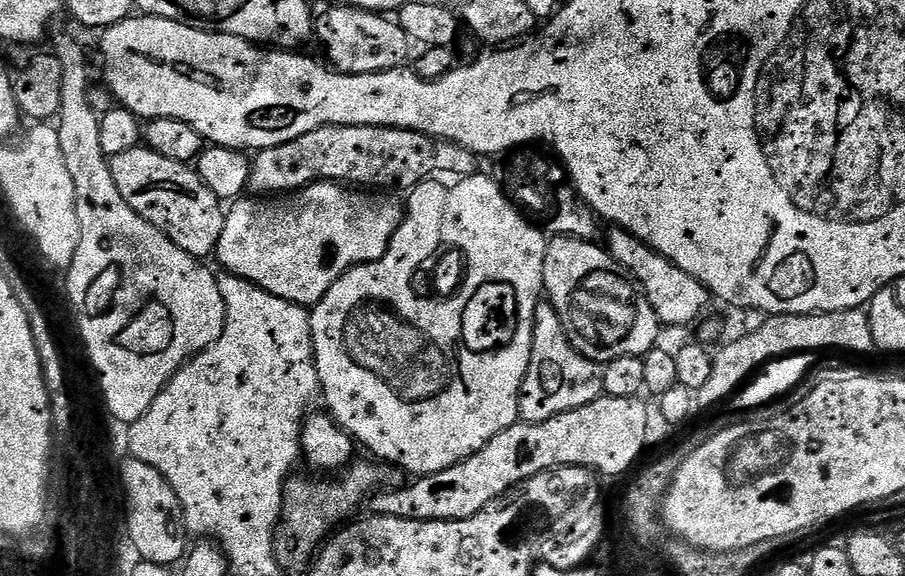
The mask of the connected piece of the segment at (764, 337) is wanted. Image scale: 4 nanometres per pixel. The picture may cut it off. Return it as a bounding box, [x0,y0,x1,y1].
[695,308,874,409]

